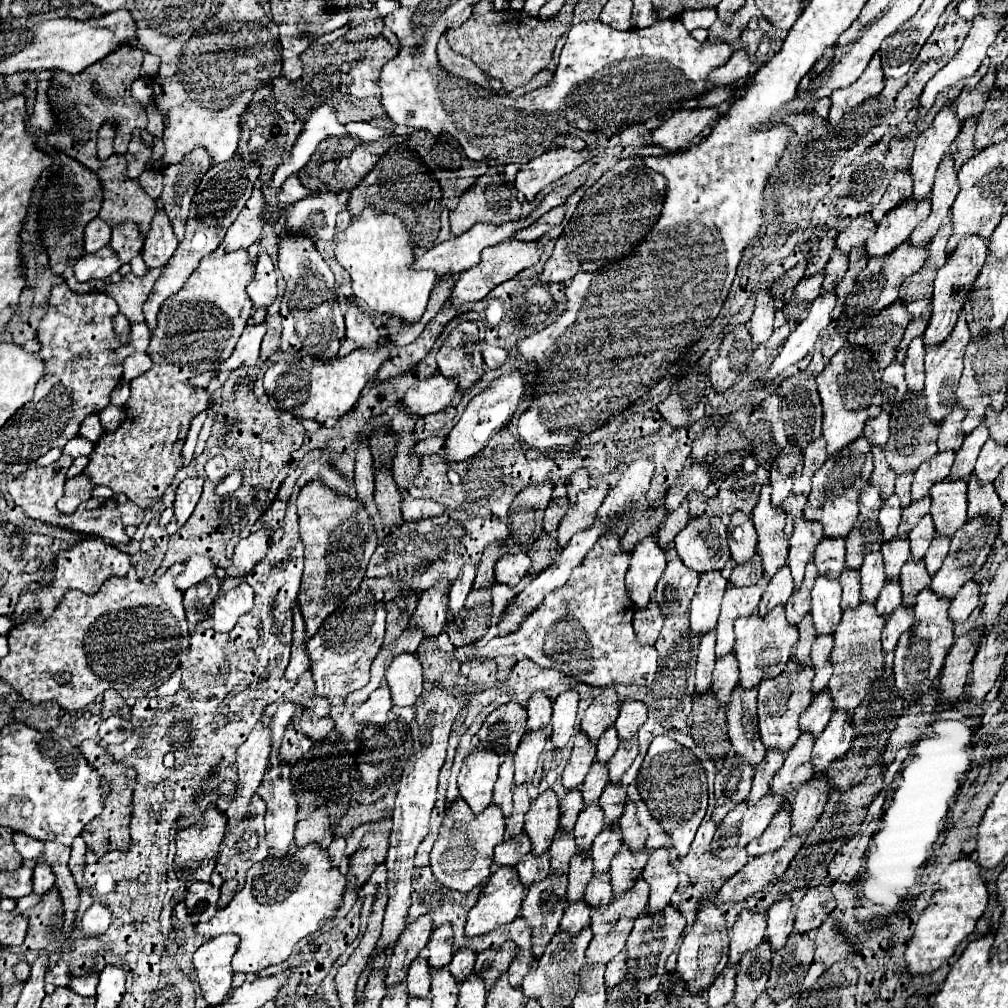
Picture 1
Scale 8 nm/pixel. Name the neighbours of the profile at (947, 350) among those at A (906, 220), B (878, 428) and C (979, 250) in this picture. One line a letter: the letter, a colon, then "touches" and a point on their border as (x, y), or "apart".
A: apart
B: apart
C: touches (949, 333)

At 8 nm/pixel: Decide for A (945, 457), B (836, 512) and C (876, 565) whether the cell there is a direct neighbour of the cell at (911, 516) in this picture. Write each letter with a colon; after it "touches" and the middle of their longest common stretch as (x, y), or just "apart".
A: touches (920, 497)
B: apart
C: apart

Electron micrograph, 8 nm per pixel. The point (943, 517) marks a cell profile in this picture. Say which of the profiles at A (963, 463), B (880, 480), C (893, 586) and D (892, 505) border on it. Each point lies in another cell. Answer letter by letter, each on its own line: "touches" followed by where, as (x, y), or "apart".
A: touches (958, 479)
B: apart
C: apart
D: apart

